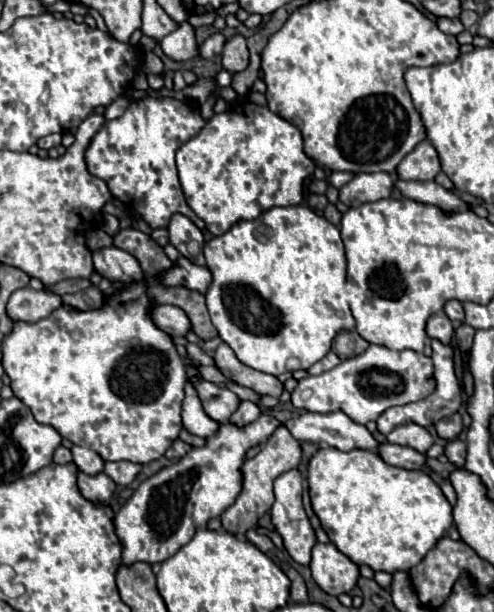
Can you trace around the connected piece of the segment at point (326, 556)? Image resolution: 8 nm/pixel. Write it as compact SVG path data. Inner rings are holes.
M332 542L316 544L312 548L310 570L314 582L330 596L350 592L360 576L358 566L348 556L344 556Z

